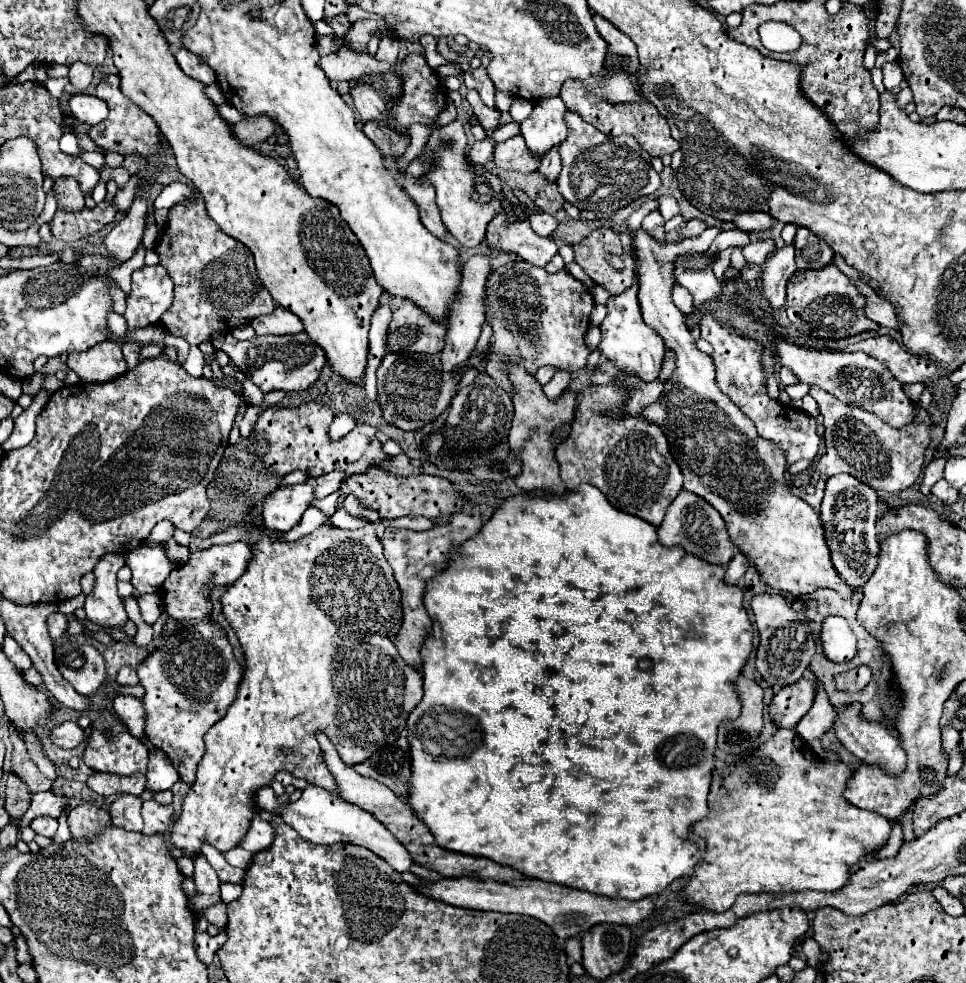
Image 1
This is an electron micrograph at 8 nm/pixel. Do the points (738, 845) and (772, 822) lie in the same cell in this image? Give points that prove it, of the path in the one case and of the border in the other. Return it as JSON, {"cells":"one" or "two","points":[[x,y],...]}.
{"cells":"one","points":[[754,835]]}

